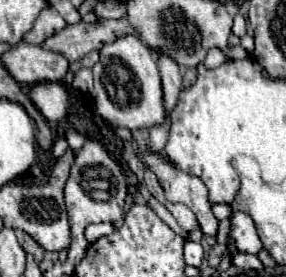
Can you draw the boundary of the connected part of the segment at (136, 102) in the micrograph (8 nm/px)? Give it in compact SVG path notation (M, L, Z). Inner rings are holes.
M124 36L100 50L100 60L92 66L94 72L94 104L96 112L112 128L142 130L164 124L166 108L162 100L160 72L154 54L136 36Z

